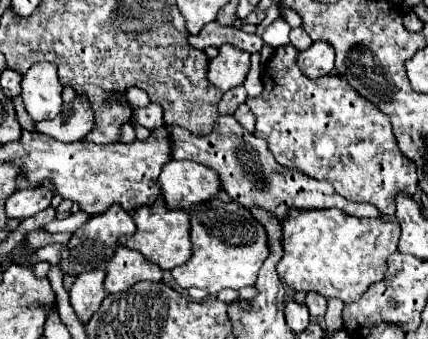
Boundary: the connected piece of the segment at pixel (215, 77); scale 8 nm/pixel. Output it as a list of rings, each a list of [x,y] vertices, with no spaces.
[[[222,45],[216,59],[208,65],[208,79],[220,89],[228,91],[244,83],[250,69],[250,53],[234,47]]]

